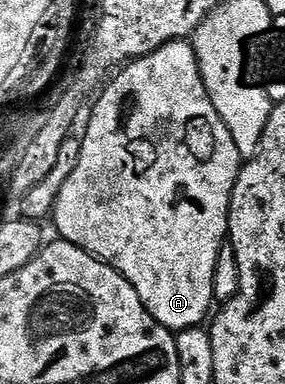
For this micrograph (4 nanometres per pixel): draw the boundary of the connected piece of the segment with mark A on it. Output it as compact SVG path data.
M187 40L170 42L159 50L124 65L102 87L101 93L94 99L94 108L95 111L87 122L87 131L81 134L77 168L73 170L73 176L65 184L65 188L61 190L61 196L55 205L53 223L55 222L56 228L59 229L58 237L69 244L77 244L77 248L89 252L94 258L99 258L112 266L118 274L125 276L125 280L133 284L137 296L141 296L141 304L145 304L150 314L167 330L178 332L194 326L203 326L208 321L212 313L211 306L213 307L215 302L217 260L229 238L231 197L245 160L237 152L237 144L233 144L233 136L229 136L229 128L225 128L217 108L213 108L211 97L203 83L203 72L199 67L194 45Z

